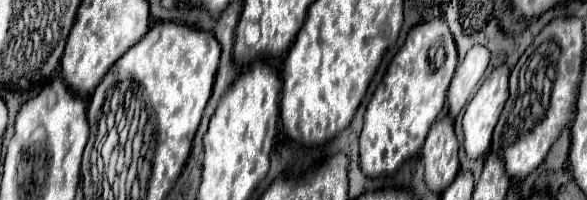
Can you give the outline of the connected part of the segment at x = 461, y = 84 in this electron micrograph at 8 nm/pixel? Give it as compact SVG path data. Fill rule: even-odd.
M474 45L468 49L462 65L456 69L456 75L448 89L448 105L450 105L450 117L454 119L464 103L470 99L470 95L476 91L486 67L490 61L490 51L482 45Z

